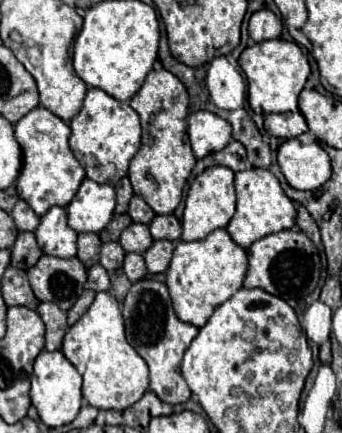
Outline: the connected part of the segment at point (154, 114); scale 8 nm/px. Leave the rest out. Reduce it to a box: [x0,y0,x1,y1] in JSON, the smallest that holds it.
[128,70,196,214]

